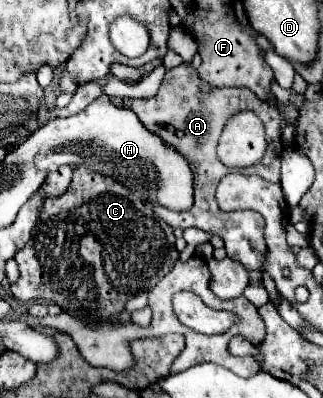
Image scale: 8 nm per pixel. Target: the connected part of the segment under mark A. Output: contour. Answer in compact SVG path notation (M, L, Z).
M183 63L181 67L175 67L171 71L165 73L163 81L161 81L161 89L157 95L149 97L149 99L123 99L123 107L133 109L137 113L137 117L143 121L143 125L149 127L151 133L159 135L165 143L169 143L171 147L175 147L177 151L181 151L185 155L185 159L189 161L193 175L195 175L195 205L185 213L177 213L177 211L167 211L165 207L153 205L153 211L165 219L165 223L169 223L171 227L179 227L179 229L189 229L189 227L197 227L203 229L211 235L219 235L225 241L225 251L231 259L237 259L243 263L245 269L261 269L263 259L265 259L265 243L263 243L263 217L255 211L221 211L219 205L215 203L215 189L217 183L223 175L227 175L231 169L225 167L217 155L215 155L215 147L217 147L217 139L225 127L225 123L249 109L253 113L257 113L265 125L265 139L267 139L267 151L263 155L263 159L259 163L255 163L253 167L245 167L241 169L241 173L249 173L249 175L259 175L267 181L279 181L279 145L281 143L281 125L283 125L283 117L279 107L271 107L265 101L261 101L253 91L249 89L229 89L229 87L213 87L213 93L205 95L199 91L199 83L195 73Z

